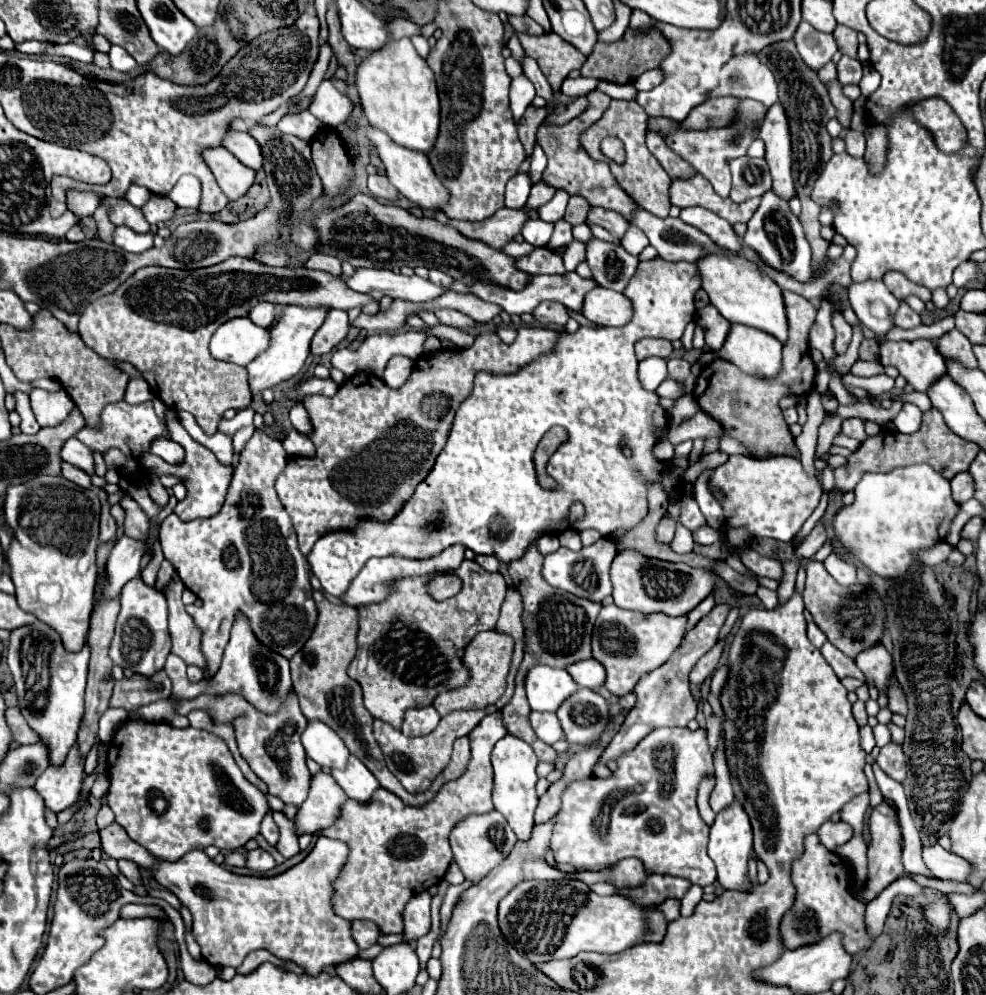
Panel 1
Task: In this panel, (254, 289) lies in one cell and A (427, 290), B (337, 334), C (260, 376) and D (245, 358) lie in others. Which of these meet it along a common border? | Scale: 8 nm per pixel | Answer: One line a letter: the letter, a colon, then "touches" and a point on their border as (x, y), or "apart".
A: touches (360, 291)
B: touches (338, 309)
C: touches (306, 307)
D: touches (213, 334)

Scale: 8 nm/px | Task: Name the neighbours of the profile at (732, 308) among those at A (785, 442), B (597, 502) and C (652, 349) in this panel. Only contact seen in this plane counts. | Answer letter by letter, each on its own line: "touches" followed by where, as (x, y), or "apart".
A: touches (786, 316)
B: touches (699, 274)
C: apart

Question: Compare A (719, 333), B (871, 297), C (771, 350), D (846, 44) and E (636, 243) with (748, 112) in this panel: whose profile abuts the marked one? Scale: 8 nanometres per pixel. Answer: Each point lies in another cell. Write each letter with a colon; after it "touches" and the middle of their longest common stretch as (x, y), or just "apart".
A: apart
B: apart
C: apart
D: apart
E: apart

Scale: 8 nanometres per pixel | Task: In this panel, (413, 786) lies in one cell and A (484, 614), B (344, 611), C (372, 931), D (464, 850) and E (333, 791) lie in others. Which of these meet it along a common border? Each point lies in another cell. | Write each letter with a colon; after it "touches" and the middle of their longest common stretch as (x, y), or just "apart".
A: touches (388, 723)
B: touches (397, 777)
C: apart
D: apart
E: apart

